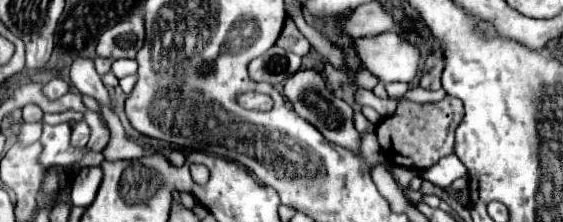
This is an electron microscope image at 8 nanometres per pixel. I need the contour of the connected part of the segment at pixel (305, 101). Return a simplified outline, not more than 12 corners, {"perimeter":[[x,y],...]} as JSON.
{"perimeter":[[300,71],[282,95],[330,143],[360,153],[352,107],[316,71]]}

